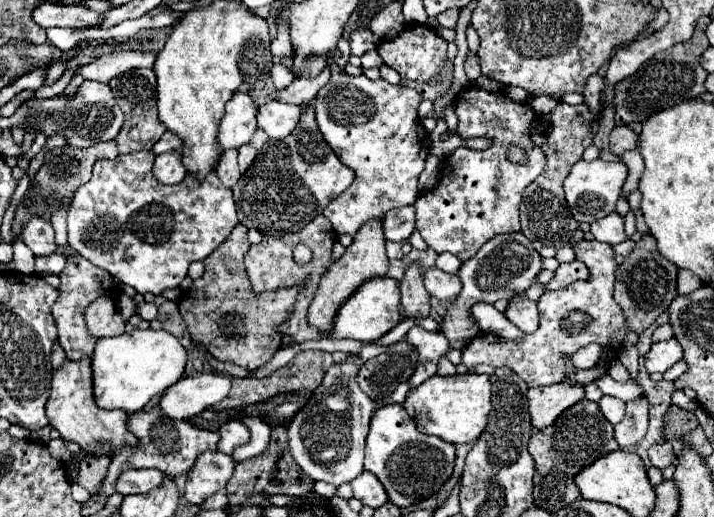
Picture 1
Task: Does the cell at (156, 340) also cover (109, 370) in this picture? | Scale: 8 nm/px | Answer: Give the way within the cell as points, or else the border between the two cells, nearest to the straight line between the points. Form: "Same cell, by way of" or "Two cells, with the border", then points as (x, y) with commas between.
Same cell, by way of (130, 355)

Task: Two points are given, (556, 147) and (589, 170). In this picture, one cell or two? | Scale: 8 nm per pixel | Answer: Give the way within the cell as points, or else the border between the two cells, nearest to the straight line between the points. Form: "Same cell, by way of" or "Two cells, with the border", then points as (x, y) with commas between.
Two cells, with the border (579, 224), (568, 207), (568, 202), (564, 195), (563, 182), (572, 170), (572, 167), (583, 159)

